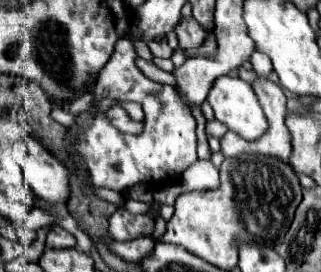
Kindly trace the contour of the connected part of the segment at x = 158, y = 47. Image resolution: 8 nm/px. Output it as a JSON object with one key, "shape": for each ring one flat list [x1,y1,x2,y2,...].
{"shape":[[156,39,152,43,148,43,150,51,154,53,154,57,172,57,172,47,166,43,166,39]]}

